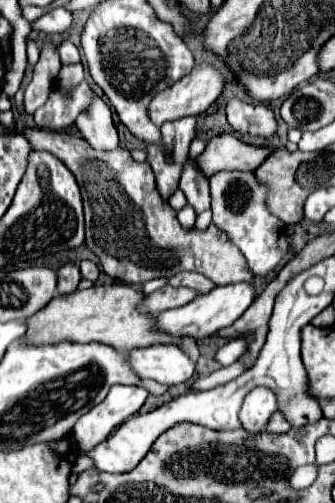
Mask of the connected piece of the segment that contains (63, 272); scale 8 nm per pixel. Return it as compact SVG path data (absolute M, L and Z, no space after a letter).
M76 263L62 265L56 271L56 275L58 275L58 293L72 293L72 291L76 291L78 281L80 281L80 271L78 271Z

